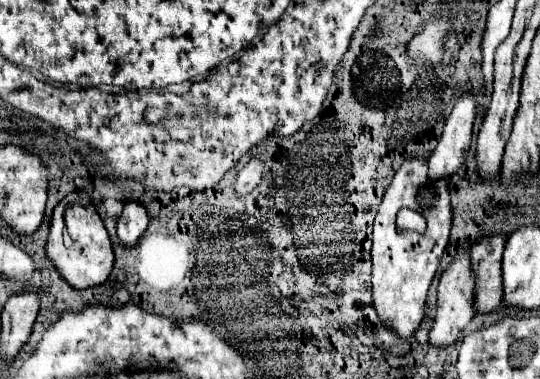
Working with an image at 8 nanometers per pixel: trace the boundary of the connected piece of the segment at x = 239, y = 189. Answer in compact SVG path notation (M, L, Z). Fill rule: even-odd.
M252 159L234 179L234 195L236 197L246 197L248 193L252 193L252 189L260 183L262 179L262 171L264 165L260 159Z

